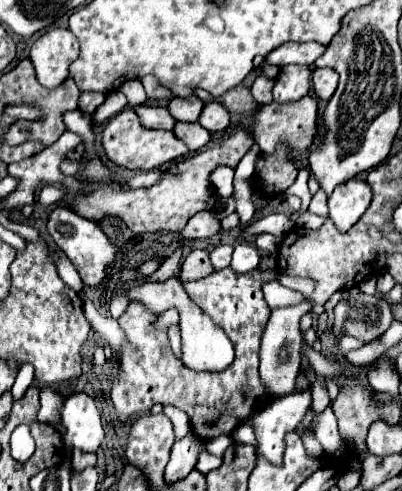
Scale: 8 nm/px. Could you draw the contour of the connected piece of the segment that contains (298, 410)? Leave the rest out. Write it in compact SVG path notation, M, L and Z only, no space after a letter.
M310 391L290 393L256 411L256 421L252 421L252 425L260 443L260 451L268 461L282 461L284 437L286 433L294 431L296 425L304 419L310 403Z

